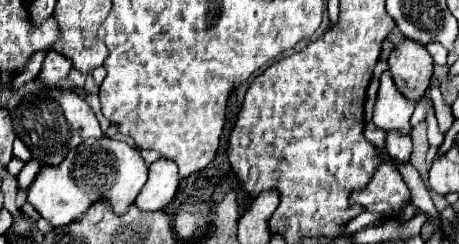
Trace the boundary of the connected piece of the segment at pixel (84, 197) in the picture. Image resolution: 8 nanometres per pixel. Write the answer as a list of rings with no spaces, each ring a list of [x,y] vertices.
[[[106,136],[98,138],[98,140],[90,138],[84,144],[80,144],[78,148],[74,148],[72,152],[68,152],[66,160],[60,166],[44,166],[44,168],[40,168],[40,172],[36,174],[34,182],[28,188],[26,200],[52,226],[66,226],[72,220],[80,218],[86,212],[86,208],[90,204],[94,204],[96,200],[110,200],[116,206],[116,214],[122,214],[134,202],[134,198],[138,196],[138,192],[144,186],[146,178],[148,178],[148,168],[144,166],[144,160],[142,160],[142,156],[138,154],[136,148],[132,148],[126,142],[106,138]]]

